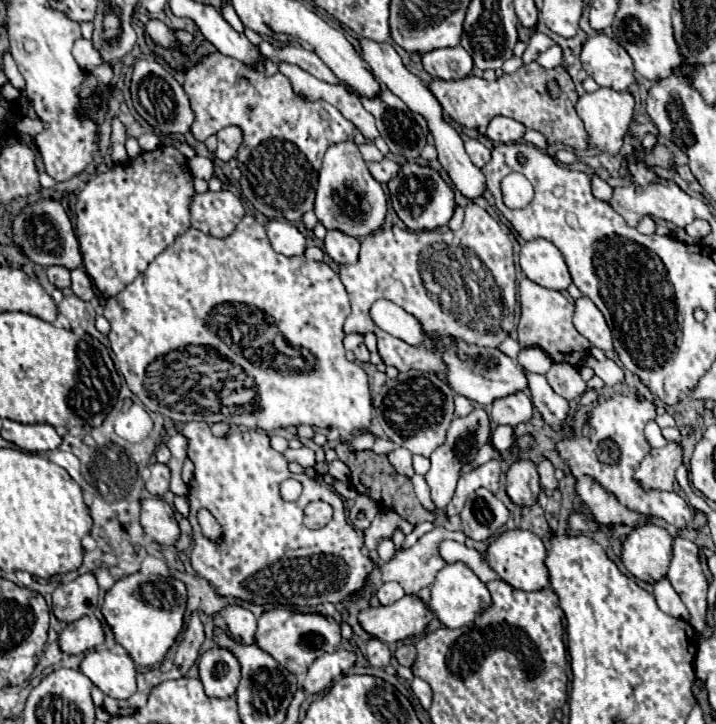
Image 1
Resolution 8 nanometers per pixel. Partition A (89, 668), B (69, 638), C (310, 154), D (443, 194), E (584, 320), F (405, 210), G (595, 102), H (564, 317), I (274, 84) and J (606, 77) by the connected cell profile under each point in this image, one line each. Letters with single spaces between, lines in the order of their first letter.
A
B
C I
D F
E
G
H
J

